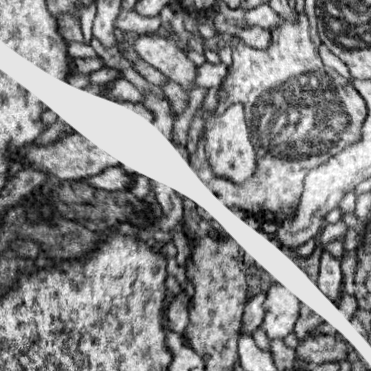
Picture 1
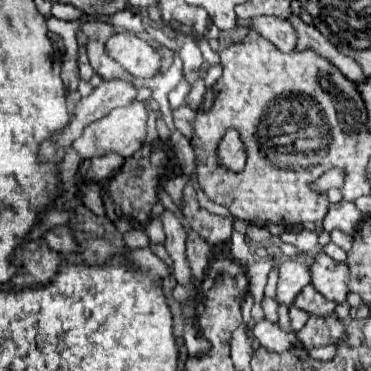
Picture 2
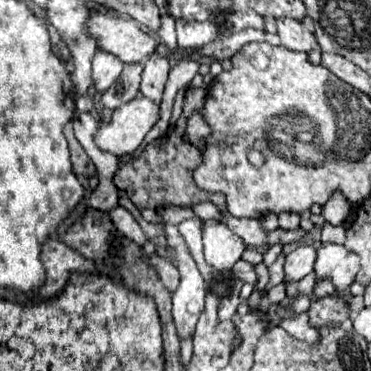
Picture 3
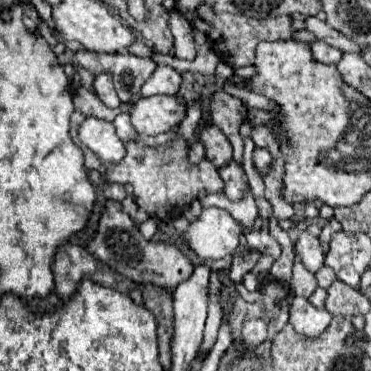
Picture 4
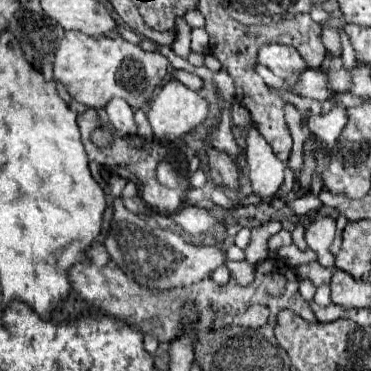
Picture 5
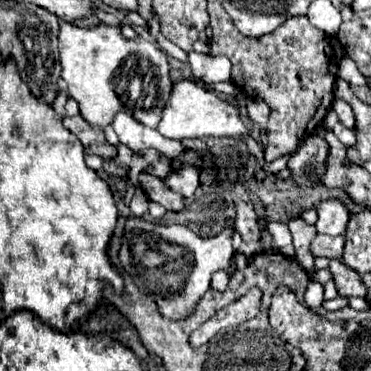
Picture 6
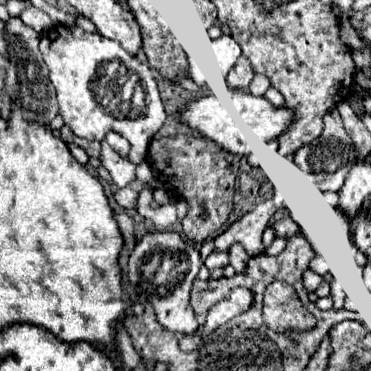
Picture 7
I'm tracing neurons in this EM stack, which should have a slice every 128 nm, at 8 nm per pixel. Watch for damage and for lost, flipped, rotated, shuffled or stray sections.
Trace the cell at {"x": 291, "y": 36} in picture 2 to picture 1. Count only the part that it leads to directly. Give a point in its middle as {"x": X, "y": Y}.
{"x": 265, "y": 17}

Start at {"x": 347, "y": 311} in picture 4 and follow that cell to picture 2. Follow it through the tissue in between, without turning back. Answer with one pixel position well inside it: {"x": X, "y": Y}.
{"x": 321, "y": 331}

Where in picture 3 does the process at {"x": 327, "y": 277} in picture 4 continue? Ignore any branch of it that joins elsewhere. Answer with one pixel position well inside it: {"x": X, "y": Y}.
{"x": 322, "y": 289}

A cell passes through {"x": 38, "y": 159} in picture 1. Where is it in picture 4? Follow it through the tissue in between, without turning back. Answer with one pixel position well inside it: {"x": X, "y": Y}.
{"x": 155, "y": 116}

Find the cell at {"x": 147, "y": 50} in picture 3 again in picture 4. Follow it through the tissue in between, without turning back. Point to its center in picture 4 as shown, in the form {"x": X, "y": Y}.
{"x": 81, "y": 19}

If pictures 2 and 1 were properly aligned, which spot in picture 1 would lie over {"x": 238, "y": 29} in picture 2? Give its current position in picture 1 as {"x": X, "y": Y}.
{"x": 247, "y": 17}

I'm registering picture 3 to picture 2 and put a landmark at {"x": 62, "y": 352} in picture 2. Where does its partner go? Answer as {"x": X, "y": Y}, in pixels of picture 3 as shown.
{"x": 60, "y": 355}

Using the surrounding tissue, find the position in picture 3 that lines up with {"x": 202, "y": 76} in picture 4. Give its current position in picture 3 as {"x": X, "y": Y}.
{"x": 201, "y": 71}

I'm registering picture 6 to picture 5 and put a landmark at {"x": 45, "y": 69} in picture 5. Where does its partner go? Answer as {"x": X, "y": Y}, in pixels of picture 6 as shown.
{"x": 42, "y": 68}

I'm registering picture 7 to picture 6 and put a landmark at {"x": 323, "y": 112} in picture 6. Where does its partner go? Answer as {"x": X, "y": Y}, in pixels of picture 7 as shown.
{"x": 341, "y": 96}

